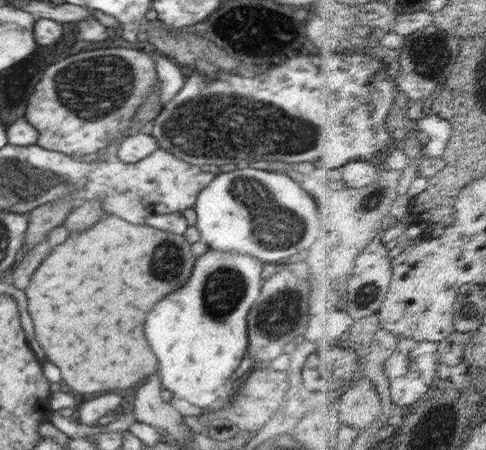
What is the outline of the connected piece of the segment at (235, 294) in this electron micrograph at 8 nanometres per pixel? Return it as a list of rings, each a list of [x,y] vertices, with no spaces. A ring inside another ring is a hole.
[[[209,248],[196,260],[188,282],[150,310],[144,332],[158,358],[162,386],[174,393],[173,402],[187,400],[203,409],[215,404],[218,390],[234,382],[230,376],[248,348],[246,316],[259,300],[263,265],[255,254]]]

